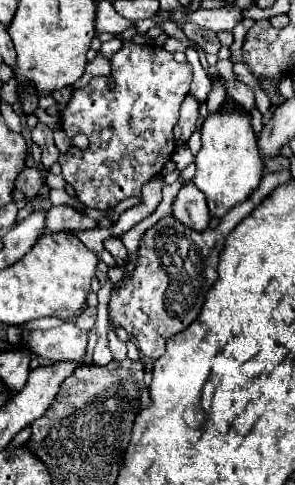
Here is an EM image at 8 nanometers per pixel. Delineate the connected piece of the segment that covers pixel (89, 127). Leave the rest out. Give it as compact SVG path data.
M123 40L123 48L111 58L111 78L115 82L113 88L109 86L109 78L105 76L91 78L87 86L75 88L71 100L61 112L61 128L65 130L67 138L73 138L77 134L85 134L89 138L89 146L85 150L71 146L65 154L59 156L59 164L63 170L61 174L65 182L75 188L79 202L83 202L87 208L97 210L111 210L125 198L141 196L143 184L161 174L165 164L171 160L175 152L173 128L179 120L179 106L185 94L189 94L193 70L189 62L175 62L173 54L165 48L147 44L139 46Z

